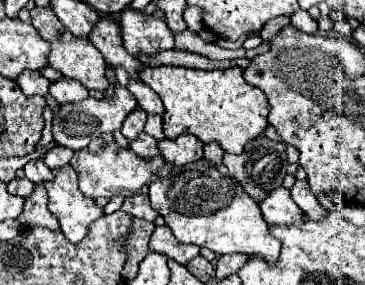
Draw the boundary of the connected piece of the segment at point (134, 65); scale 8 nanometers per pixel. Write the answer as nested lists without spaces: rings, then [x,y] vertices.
[[[101,18],[95,30],[89,34],[89,40],[95,44],[95,48],[103,54],[105,62],[111,66],[123,66],[131,78],[139,80],[141,62],[125,52],[123,40],[119,36],[119,26],[107,18]]]

